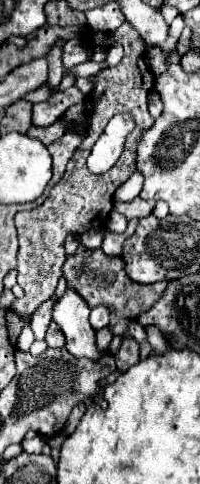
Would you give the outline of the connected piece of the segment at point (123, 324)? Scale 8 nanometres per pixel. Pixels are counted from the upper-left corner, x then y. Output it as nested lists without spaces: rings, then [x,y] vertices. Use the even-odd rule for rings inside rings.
[[[101,248],[97,250],[81,250],[81,254],[67,256],[63,264],[63,274],[67,278],[67,286],[77,290],[89,306],[109,306],[111,322],[109,328],[113,334],[127,334],[127,318],[137,318],[145,310],[153,306],[153,302],[163,294],[167,282],[155,284],[137,284],[131,282],[123,270],[123,260],[119,256],[107,256]]]

